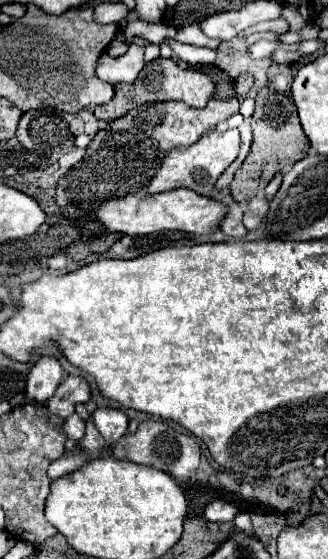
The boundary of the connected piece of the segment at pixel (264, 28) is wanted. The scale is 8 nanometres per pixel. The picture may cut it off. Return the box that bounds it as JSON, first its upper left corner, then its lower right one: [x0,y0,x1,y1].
[239,18,288,38]

